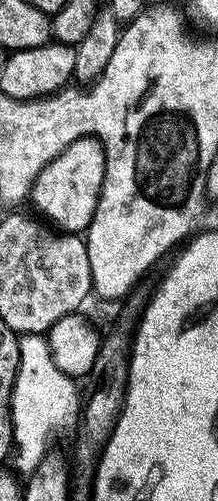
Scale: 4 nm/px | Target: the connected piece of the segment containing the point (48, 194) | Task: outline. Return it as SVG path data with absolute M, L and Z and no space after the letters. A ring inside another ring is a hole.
M95 136L75 138L37 175L32 184L30 202L32 200L33 204L41 210L39 213L53 227L64 232L84 232L92 223L92 217L96 211L97 194L103 182L104 164L100 139Z

